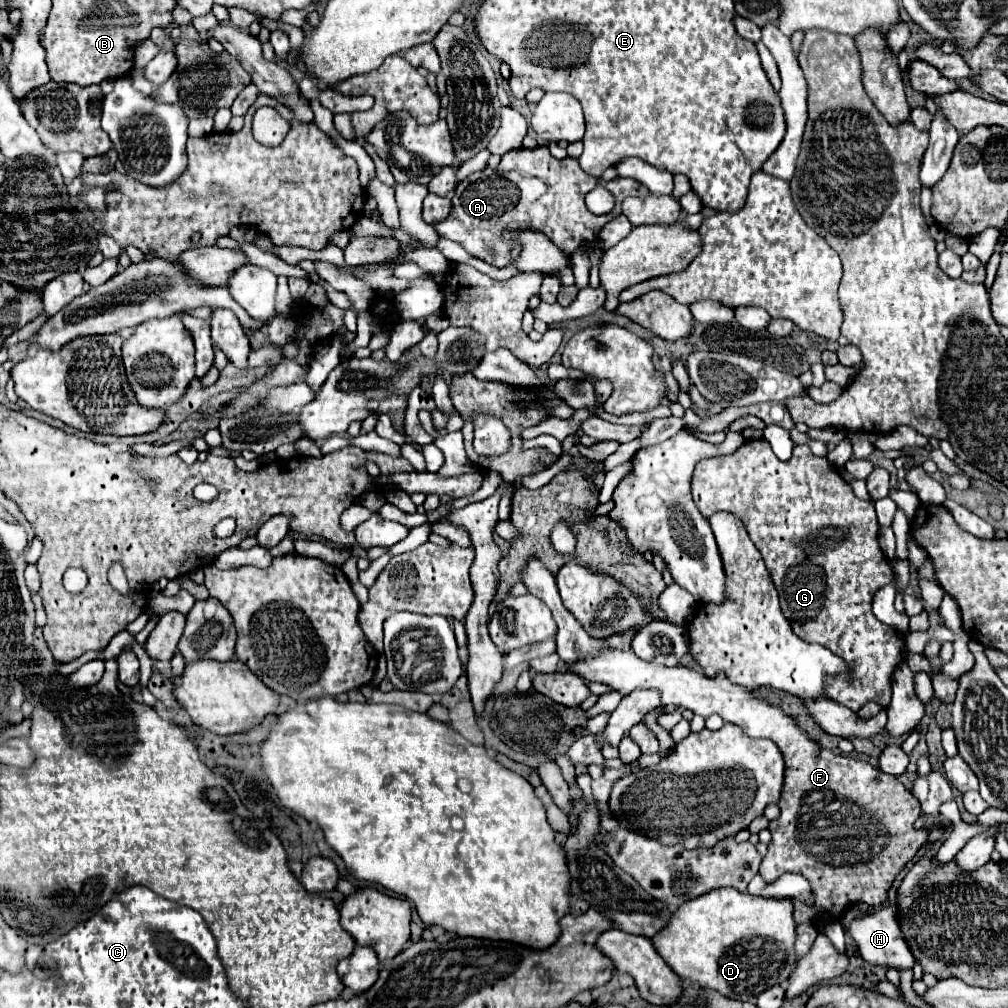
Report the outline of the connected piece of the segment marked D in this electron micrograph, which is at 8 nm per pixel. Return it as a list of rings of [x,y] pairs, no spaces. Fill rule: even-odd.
[[[723,887],[685,901],[673,915],[671,923],[657,937],[653,937],[653,945],[681,979],[715,989],[721,995],[737,1001],[753,1001],[757,995],[761,995],[761,991],[785,983],[793,973],[797,963],[795,929],[797,923],[793,919],[793,903],[789,899],[763,899]]]

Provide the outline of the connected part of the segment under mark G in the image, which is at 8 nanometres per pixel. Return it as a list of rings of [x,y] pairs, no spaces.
[[[765,439],[745,441],[733,455],[701,459],[695,467],[691,489],[693,501],[703,517],[709,519],[717,511],[729,511],[745,523],[779,591],[781,611],[791,623],[793,633],[805,641],[827,647],[847,663],[849,673],[833,675],[833,679],[825,683],[825,695],[855,713],[869,701],[887,709],[891,703],[891,677],[903,663],[905,639],[897,629],[881,623],[871,611],[873,595],[893,581],[893,571],[877,541],[879,523],[873,501],[857,499],[835,467],[827,459],[815,457],[807,445],[795,445],[793,457],[779,461]]]

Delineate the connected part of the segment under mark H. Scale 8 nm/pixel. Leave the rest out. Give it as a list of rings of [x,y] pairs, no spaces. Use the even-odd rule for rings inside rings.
[[[895,905],[877,909],[871,913],[863,913],[857,907],[853,907],[853,909],[845,911],[845,915],[841,917],[841,923],[845,925],[849,935],[853,937],[861,957],[867,963],[895,967],[895,969],[911,969],[913,967],[913,961],[915,961],[913,953],[909,951],[909,947],[901,935],[901,929],[897,927],[897,907]]]

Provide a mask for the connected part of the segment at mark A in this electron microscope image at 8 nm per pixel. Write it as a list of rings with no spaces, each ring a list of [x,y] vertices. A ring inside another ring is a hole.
[[[545,145],[537,147],[535,151],[515,149],[501,157],[501,163],[497,169],[483,169],[467,177],[455,187],[453,195],[453,207],[445,221],[439,221],[433,225],[441,237],[447,237],[451,241],[457,241],[463,245],[463,249],[477,257],[487,261],[493,267],[505,267],[517,259],[517,253],[521,253],[519,247],[513,245],[515,233],[519,229],[537,231],[549,237],[565,255],[573,255],[577,249],[589,247],[593,241],[597,241],[597,235],[609,219],[615,219],[621,215],[621,203],[625,197],[647,197],[649,189],[635,179],[617,177],[613,181],[603,181],[597,177],[587,175],[581,171],[579,163],[571,157],[567,159],[555,159],[551,157],[549,149]],[[603,185],[609,193],[615,197],[615,209],[609,215],[593,215],[585,207],[585,195],[595,187]],[[491,247],[497,247],[495,255],[489,253]]]

